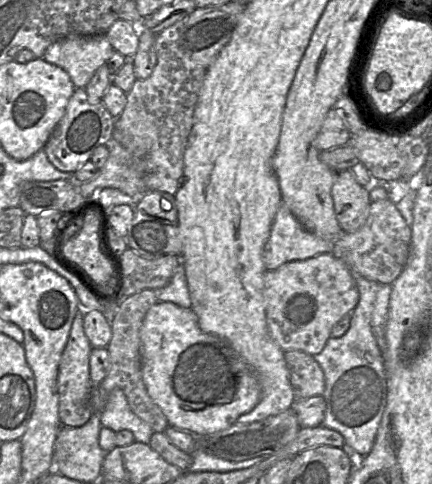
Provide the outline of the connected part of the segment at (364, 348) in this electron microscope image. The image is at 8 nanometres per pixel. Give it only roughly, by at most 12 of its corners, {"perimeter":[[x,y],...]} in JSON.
{"perimeter":[[353,271],[359,301],[342,337],[313,357],[322,425],[373,448],[387,402],[371,326],[383,283]]}

